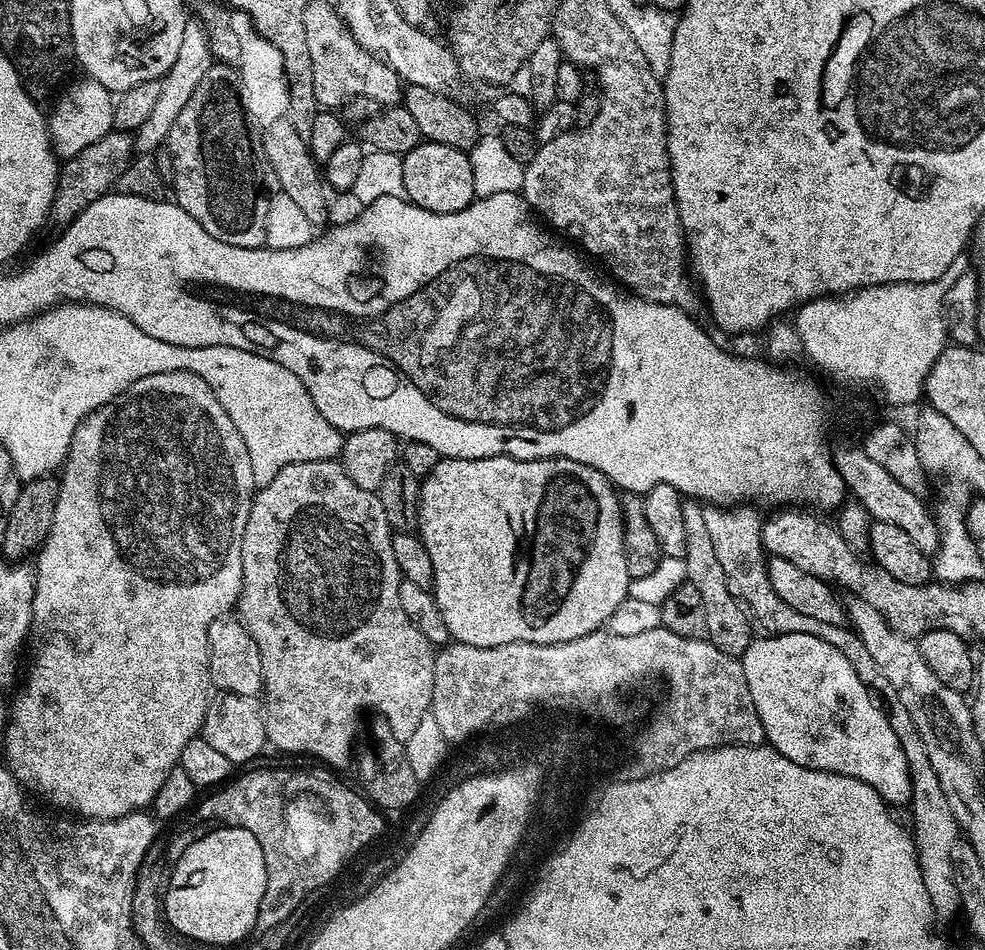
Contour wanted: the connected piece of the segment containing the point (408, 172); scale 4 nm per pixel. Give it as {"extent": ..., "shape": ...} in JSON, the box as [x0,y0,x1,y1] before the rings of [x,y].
{"extent":[402,140,477,214],"shape":[[[430,140],[416,144],[403,153],[403,157],[402,179],[406,182],[406,197],[412,203],[431,212],[450,214],[470,206],[477,199],[469,153]]]}

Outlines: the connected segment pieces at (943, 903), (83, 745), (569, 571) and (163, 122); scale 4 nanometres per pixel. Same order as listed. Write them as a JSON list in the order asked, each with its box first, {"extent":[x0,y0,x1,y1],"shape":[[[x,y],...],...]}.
[{"extent":[890,706,961,921],"shape":[[[899,706],[893,708],[894,710],[891,709],[890,712],[892,729],[896,735],[896,741],[900,744],[900,749],[904,755],[904,762],[908,765],[908,777],[912,783],[912,799],[910,801],[910,809],[912,808],[912,828],[910,824],[910,832],[914,837],[916,860],[920,863],[922,886],[926,886],[926,894],[930,898],[933,917],[937,921],[939,919],[952,920],[961,911],[960,895],[958,894],[958,886],[954,882],[954,870],[952,869],[952,851],[954,850],[954,842],[961,835],[960,825],[956,823],[954,810],[950,810],[950,802],[946,802],[946,794],[938,782],[938,776],[934,774],[934,768],[930,766],[926,748],[922,742],[922,738],[918,734],[918,726],[914,726],[914,718],[910,718],[910,714],[906,714],[904,708]]]},{"extent":[4,372,258,820],"shape":[[[163,372],[162,374],[150,374],[146,378],[138,378],[134,386],[130,386],[125,392],[119,392],[108,404],[103,404],[96,412],[91,412],[74,430],[72,441],[68,447],[68,457],[64,460],[62,471],[59,473],[60,489],[58,490],[58,502],[54,506],[54,522],[50,526],[47,538],[38,549],[35,557],[34,571],[36,573],[36,593],[32,603],[32,626],[31,635],[36,636],[36,653],[32,656],[32,669],[28,672],[28,681],[24,684],[24,689],[16,696],[16,701],[12,704],[12,717],[8,720],[8,725],[4,728],[4,756],[6,767],[11,772],[12,777],[21,784],[29,793],[37,792],[40,796],[45,796],[56,808],[65,808],[65,813],[75,814],[80,818],[89,820],[113,820],[122,818],[131,812],[138,812],[147,809],[151,805],[152,799],[162,790],[162,782],[176,769],[180,762],[182,750],[191,740],[197,739],[201,735],[204,719],[210,710],[210,697],[213,695],[212,675],[208,673],[208,631],[210,622],[214,618],[229,615],[237,607],[240,598],[240,587],[244,585],[242,578],[242,534],[246,530],[246,518],[250,514],[252,498],[258,491],[258,485],[254,482],[254,470],[250,470],[250,454],[246,450],[246,442],[242,442],[242,434],[230,422],[230,414],[222,410],[222,402],[214,394],[214,390],[198,374],[193,372]]]},{"extent":[418,456,629,646],"shape":[[[487,456],[477,460],[457,460],[441,458],[437,465],[423,477],[424,484],[418,488],[420,541],[430,553],[434,565],[431,593],[435,596],[438,610],[445,619],[453,641],[470,646],[506,646],[510,642],[530,642],[531,644],[561,644],[574,638],[589,636],[603,629],[619,604],[629,597],[628,570],[624,553],[624,513],[620,507],[620,496],[612,481],[594,470],[594,466],[553,456],[551,460],[515,460],[513,456]]]},{"extent":[134,22,214,154],"shape":[[[189,22],[182,34],[182,50],[178,50],[178,58],[174,62],[174,66],[170,66],[170,70],[160,80],[162,91],[154,105],[154,111],[134,133],[134,148],[137,153],[156,154],[152,152],[158,151],[159,148],[161,151],[165,147],[170,134],[170,126],[174,126],[174,122],[178,118],[178,114],[182,114],[186,102],[190,102],[194,90],[198,90],[198,82],[202,82],[202,78],[206,78],[206,70],[214,67],[212,48],[208,43],[210,43],[210,37],[203,23]]]}]

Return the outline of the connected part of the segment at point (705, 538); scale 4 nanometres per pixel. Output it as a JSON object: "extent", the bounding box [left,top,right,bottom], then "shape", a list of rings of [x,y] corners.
{"extent":[683,498,754,658],"shape":[[[688,498],[684,501],[684,520],[688,523],[688,545],[683,559],[688,576],[687,583],[692,584],[702,598],[702,607],[706,610],[706,630],[708,631],[706,639],[714,646],[718,646],[722,654],[740,658],[752,645],[754,624],[744,605],[736,601],[734,594],[730,594],[730,586],[726,586],[726,574],[722,574],[722,566],[718,563],[718,557],[714,555],[714,546],[706,530],[704,509],[705,505],[695,499]]]}

